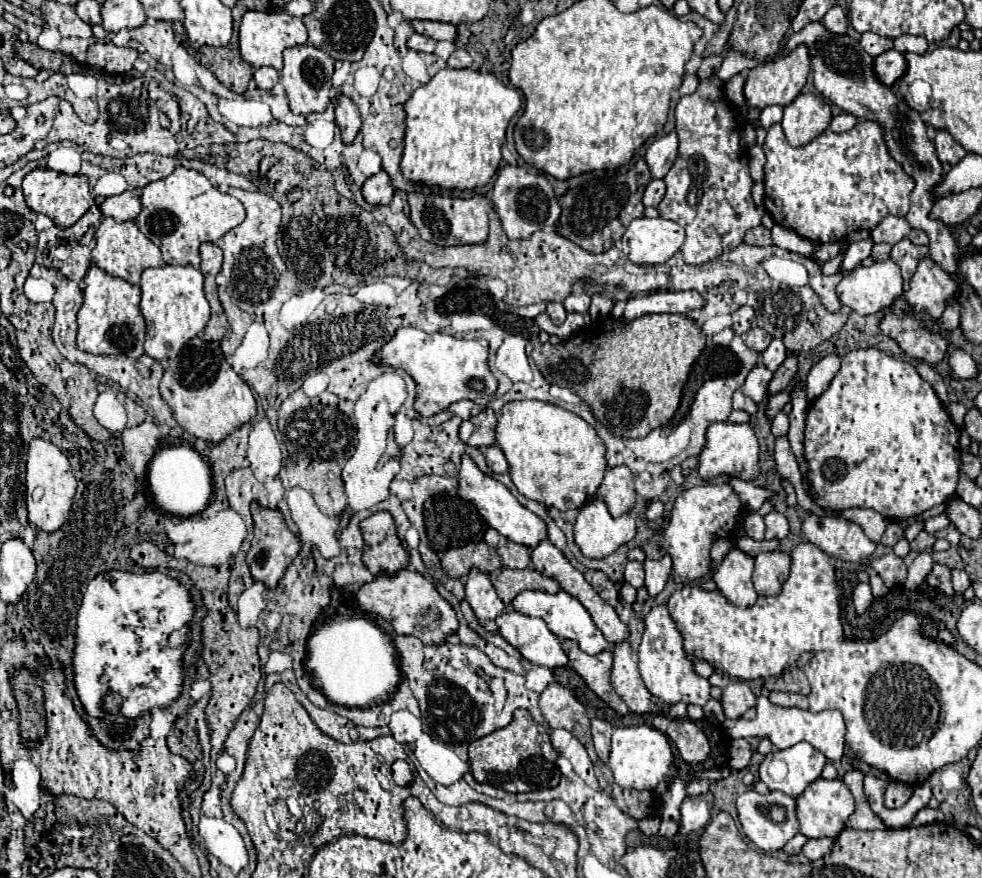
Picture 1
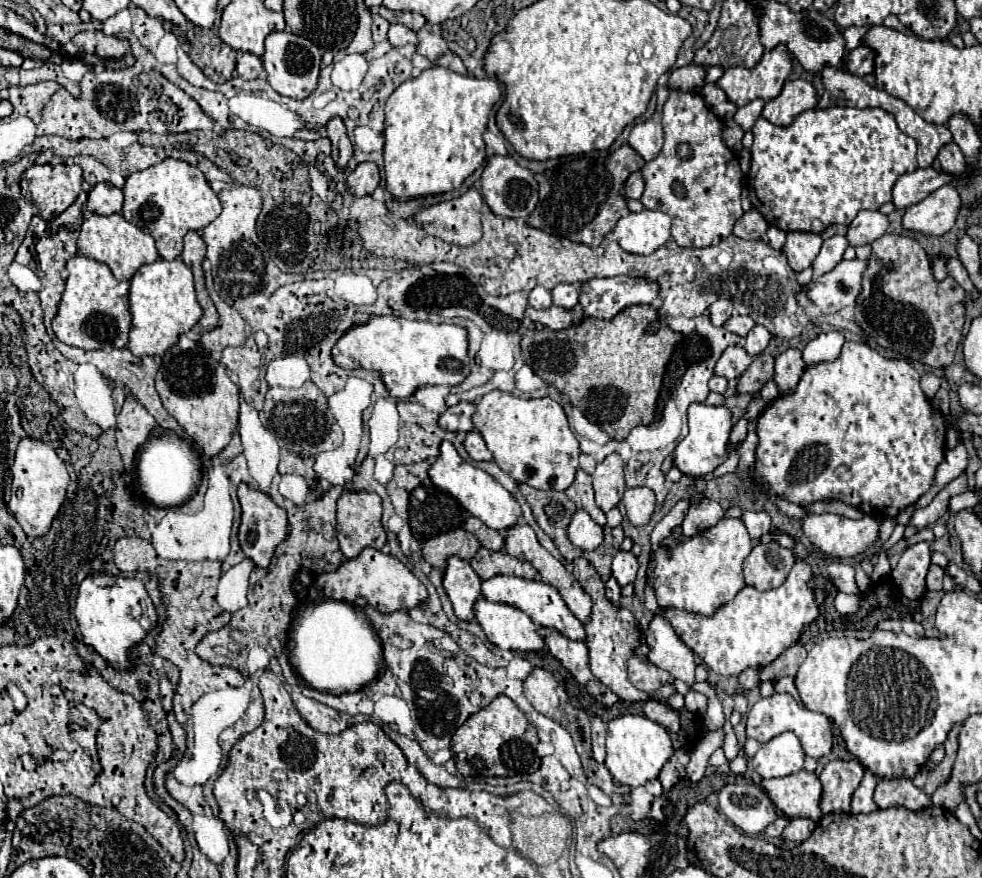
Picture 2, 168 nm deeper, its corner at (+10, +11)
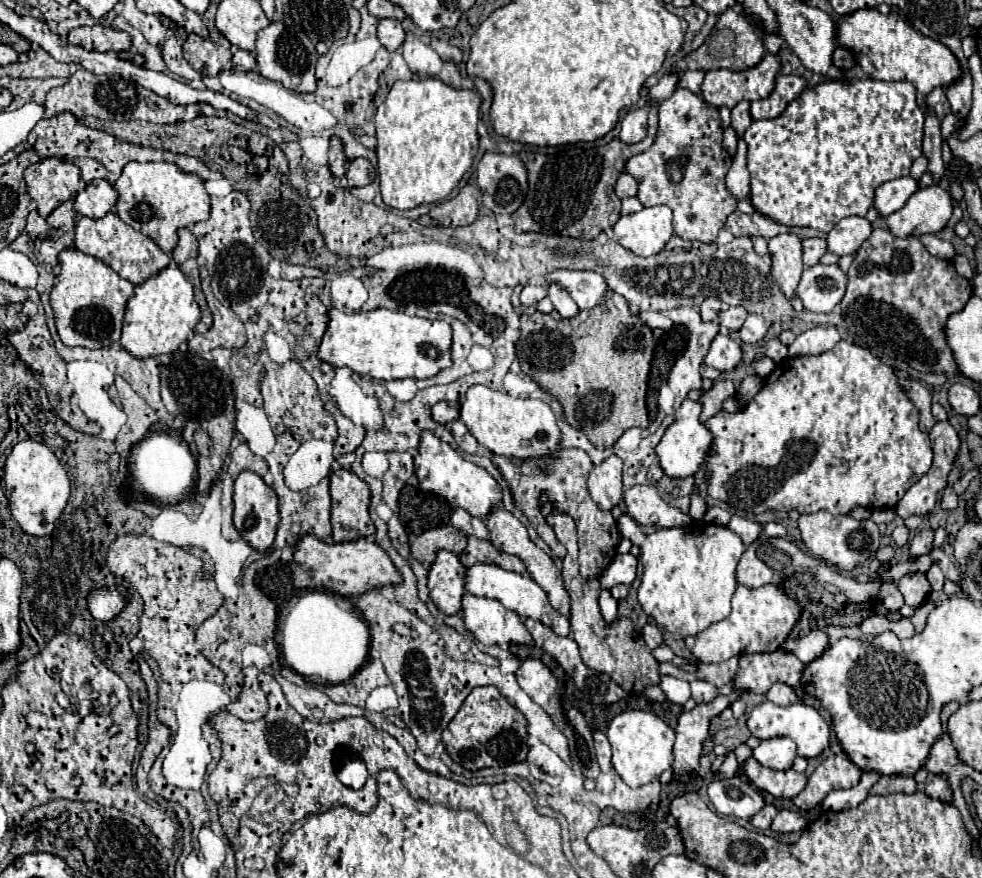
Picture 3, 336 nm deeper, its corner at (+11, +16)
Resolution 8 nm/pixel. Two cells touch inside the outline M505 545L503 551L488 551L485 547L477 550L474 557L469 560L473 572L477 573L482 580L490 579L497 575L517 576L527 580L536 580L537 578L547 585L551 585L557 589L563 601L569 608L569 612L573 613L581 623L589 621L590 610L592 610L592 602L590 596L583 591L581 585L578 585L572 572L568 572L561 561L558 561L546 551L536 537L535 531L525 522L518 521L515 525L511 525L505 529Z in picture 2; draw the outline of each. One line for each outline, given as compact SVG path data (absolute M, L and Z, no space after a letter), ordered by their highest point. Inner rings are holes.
M518 521L515 525L511 525L511 527L505 529L504 535L505 545L503 551L518 560L531 563L538 573L538 579L557 589L559 595L561 595L563 601L565 601L567 608L569 608L569 612L573 613L573 616L577 617L583 624L589 621L590 610L592 610L590 596L583 591L581 585L578 585L578 581L573 577L572 572L568 572L568 569L563 566L561 561L555 559L549 551L546 551L546 549L540 545L533 528L525 522Z
M481 547L469 563L473 572L482 580L497 575L517 576L527 580L538 578L538 573L531 563L509 556L504 551L488 551L485 547Z

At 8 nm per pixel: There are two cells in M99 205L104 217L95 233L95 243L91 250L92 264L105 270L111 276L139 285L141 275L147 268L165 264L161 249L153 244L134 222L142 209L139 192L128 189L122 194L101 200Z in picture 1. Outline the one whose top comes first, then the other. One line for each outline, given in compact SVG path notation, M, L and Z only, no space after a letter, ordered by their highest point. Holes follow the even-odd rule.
M131 189L101 200L99 205L104 217L114 218L117 222L136 220L142 209L139 192Z
M103 217L101 225L95 233L95 243L91 250L92 264L105 270L111 276L123 278L130 284L138 284L141 275L147 268L159 267L165 264L161 249L153 244L133 220L117 222L114 218Z

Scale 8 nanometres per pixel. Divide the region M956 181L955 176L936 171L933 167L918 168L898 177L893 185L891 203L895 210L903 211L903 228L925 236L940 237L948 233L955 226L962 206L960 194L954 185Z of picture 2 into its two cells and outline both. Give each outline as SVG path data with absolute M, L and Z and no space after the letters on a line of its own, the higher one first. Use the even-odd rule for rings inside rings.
M933 167L915 169L915 171L898 177L895 181L891 203L895 206L895 210L904 211L911 205L923 201L939 187L955 184L956 181L955 176L945 173L945 171L936 171Z
M954 184L943 185L902 212L903 228L925 236L940 237L956 223L961 198Z

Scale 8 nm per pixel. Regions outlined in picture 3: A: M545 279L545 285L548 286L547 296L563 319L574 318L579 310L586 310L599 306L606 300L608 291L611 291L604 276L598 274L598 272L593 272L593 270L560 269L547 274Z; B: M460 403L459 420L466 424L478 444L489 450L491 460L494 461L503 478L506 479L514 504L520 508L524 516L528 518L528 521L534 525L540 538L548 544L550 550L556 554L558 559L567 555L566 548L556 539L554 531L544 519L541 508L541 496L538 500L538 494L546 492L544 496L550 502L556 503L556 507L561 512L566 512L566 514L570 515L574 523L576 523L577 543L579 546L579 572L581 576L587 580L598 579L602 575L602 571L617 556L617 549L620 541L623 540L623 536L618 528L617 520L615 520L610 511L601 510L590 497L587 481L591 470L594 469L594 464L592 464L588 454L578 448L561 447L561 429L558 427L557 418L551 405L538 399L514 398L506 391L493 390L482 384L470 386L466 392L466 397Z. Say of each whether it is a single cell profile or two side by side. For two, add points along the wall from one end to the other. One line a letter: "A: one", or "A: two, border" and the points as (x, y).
A: two, border (548, 286), (551, 282), (558, 283), (568, 292), (579, 309)
B: two, border (561, 447), (557, 450), (554, 458), (546, 456), (515, 459), (504, 455), (491, 455)

